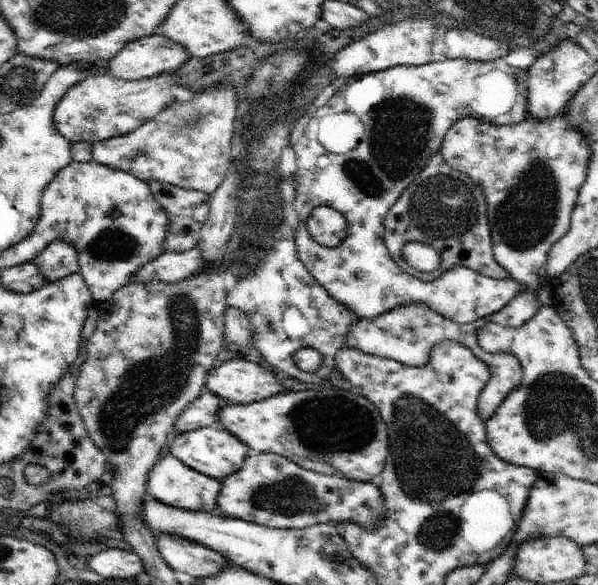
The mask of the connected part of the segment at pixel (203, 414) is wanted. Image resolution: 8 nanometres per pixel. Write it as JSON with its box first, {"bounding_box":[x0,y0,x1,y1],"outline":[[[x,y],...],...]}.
{"bounding_box":[173,390,235,433],"outline":[[[204,390],[187,408],[181,412],[179,418],[175,420],[173,429],[177,429],[179,433],[197,430],[201,427],[216,426],[219,424],[219,410],[229,403],[235,402],[221,402],[217,394],[213,394]]]}

